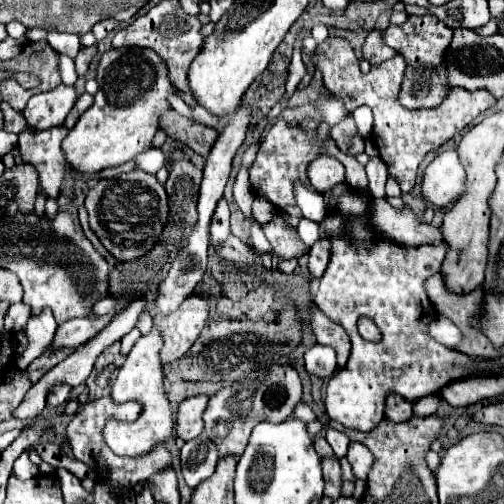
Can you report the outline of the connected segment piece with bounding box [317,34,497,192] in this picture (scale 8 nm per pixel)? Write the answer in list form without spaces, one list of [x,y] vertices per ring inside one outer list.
[[[331,34],[317,48],[317,64],[323,74],[327,92],[333,96],[339,96],[345,102],[347,110],[355,110],[359,106],[369,106],[373,110],[375,122],[373,122],[371,136],[373,136],[375,148],[379,150],[379,156],[387,164],[389,174],[399,180],[399,186],[403,192],[409,192],[415,186],[417,168],[427,152],[437,150],[441,144],[451,140],[465,126],[469,126],[481,112],[485,112],[497,102],[487,90],[469,92],[465,88],[449,88],[449,94],[439,106],[407,110],[399,102],[399,90],[407,70],[403,56],[395,54],[391,60],[385,60],[373,66],[367,74],[363,74],[351,42],[335,34]]]

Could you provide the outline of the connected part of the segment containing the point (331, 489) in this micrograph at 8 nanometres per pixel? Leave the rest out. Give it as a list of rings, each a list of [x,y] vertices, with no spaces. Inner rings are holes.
[[[323,458],[323,478],[325,478],[325,496],[337,500],[341,496],[341,486],[343,486],[343,474],[337,458],[335,460]]]

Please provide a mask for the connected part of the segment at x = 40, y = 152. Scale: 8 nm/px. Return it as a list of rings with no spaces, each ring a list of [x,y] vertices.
[[[27,126],[19,134],[19,152],[25,162],[53,162],[63,160],[61,154],[61,142],[63,134],[69,130],[65,126],[55,126],[47,130],[37,130],[33,126]]]

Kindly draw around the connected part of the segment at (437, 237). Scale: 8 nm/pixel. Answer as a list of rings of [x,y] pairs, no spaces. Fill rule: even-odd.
[[[385,198],[373,200],[373,224],[385,236],[391,236],[403,246],[421,246],[421,244],[441,244],[443,232],[423,220],[411,206],[395,210]]]

